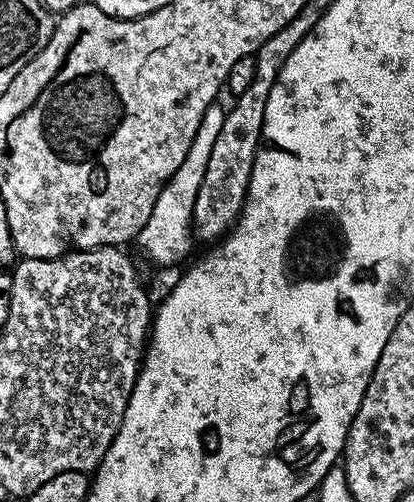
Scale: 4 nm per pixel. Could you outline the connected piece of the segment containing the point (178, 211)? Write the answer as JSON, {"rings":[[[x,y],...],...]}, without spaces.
{"rings":[[[215,104],[208,108],[208,112],[204,112],[204,120],[200,120],[196,140],[192,140],[192,148],[188,148],[184,164],[176,168],[174,175],[162,187],[160,196],[156,196],[152,216],[148,216],[148,224],[144,224],[136,239],[154,261],[164,266],[172,266],[182,261],[190,250],[196,192],[200,192],[200,180],[204,180],[204,168],[208,168],[208,155],[212,153],[212,144],[216,144],[216,136],[220,133],[220,128],[224,128],[226,110],[220,107],[221,105]]]}

